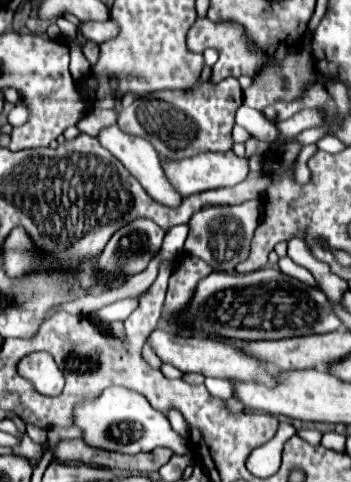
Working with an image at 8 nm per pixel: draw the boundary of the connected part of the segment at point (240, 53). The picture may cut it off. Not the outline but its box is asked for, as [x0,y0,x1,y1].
[186,18,264,82]

